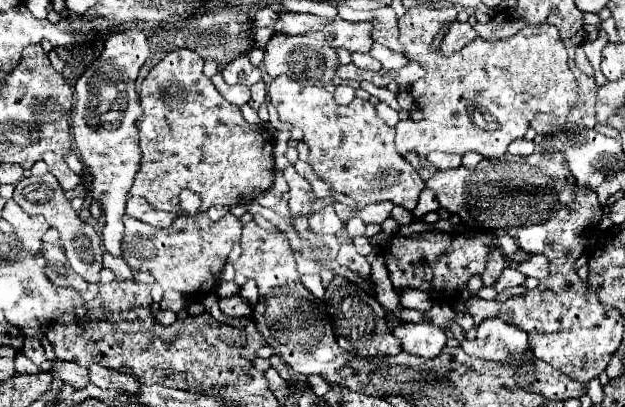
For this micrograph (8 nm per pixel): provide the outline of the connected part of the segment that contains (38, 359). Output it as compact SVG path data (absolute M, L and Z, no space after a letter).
M33 342L33 348L23 348L21 350L29 360L33 360L35 364L41 364L41 362L45 362L47 358L45 358L45 350L43 350L43 346L41 346L41 342Z

